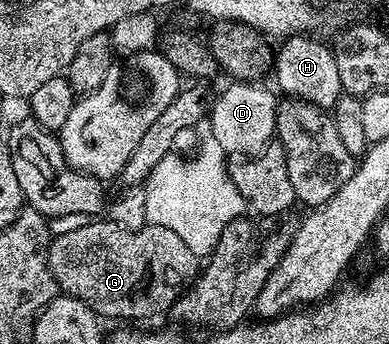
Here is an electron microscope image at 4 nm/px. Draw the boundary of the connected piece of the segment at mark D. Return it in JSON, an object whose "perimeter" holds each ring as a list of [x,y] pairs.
{"perimeter":[[[235,81],[220,97],[214,98],[209,111],[214,144],[222,145],[227,151],[240,149],[243,155],[258,155],[272,144],[277,133],[277,104],[265,86],[263,83]]]}

